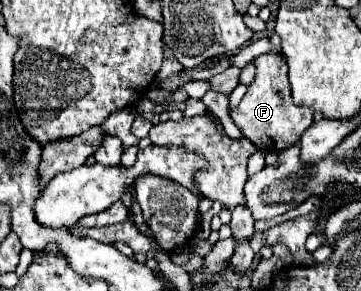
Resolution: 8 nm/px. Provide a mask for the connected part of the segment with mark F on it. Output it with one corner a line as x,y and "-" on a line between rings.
269,50
267,54
253,60
257,74
251,82
243,100
231,110
231,118
245,138
253,140
263,152
281,152
281,148
289,148
289,144
299,142
301,132
313,124
313,110
295,106
291,100
291,86
287,78
287,64
277,50

